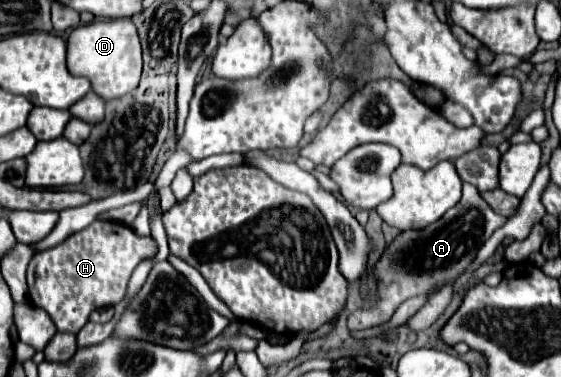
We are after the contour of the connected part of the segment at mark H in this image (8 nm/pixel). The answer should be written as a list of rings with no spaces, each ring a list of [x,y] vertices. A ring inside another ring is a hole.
[[[95,220],[65,242],[31,258],[27,266],[29,298],[35,306],[49,312],[59,332],[77,334],[95,308],[115,306],[125,298],[135,266],[155,254],[157,242],[151,236],[139,236],[121,222]]]

